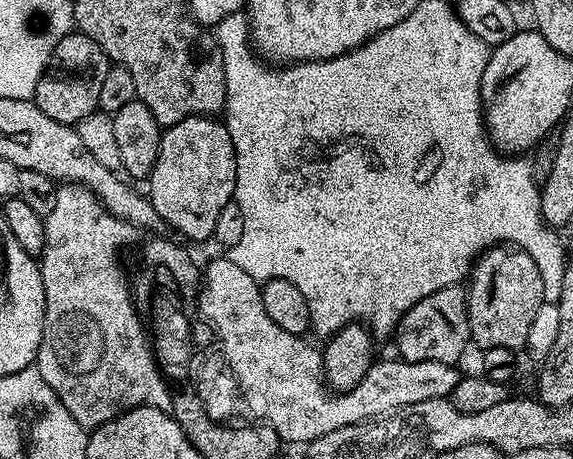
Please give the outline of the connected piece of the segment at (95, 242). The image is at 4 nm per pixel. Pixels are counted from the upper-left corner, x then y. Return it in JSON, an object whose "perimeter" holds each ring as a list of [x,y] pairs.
{"perimeter":[[[70,182],[59,184],[57,203],[53,206],[53,214],[45,217],[43,225],[45,226],[45,246],[41,253],[41,271],[43,273],[43,285],[45,286],[45,322],[43,323],[43,337],[41,338],[41,346],[37,357],[37,367],[41,378],[53,390],[53,394],[57,394],[57,398],[61,398],[65,410],[69,410],[69,414],[73,414],[73,418],[77,418],[77,422],[88,430],[100,428],[102,424],[117,418],[122,412],[128,412],[141,406],[153,406],[162,412],[170,412],[171,388],[156,365],[155,354],[151,351],[151,341],[147,329],[144,328],[139,313],[135,311],[135,298],[132,285],[129,283],[129,276],[123,273],[123,268],[119,265],[119,251],[122,248],[129,247],[134,242],[137,229],[129,222],[109,214],[109,210],[89,189]]]}

